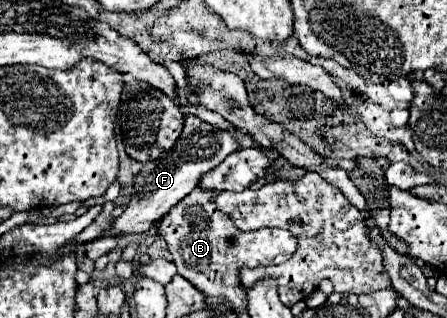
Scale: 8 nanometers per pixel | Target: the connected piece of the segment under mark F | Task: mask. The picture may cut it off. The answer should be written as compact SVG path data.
M186 117L182 135L176 141L176 145L166 155L162 155L160 159L144 163L140 173L134 177L134 195L130 197L126 211L114 219L112 229L108 233L96 237L94 241L86 243L86 251L84 251L86 257L96 261L98 257L102 257L102 255L106 255L118 247L116 245L118 235L122 235L122 233L144 233L150 227L154 227L160 221L160 217L168 213L170 207L174 207L178 201L182 201L190 191L194 191L200 185L202 175L216 169L230 153L234 153L238 149L240 149L240 143L234 137L234 133L220 129L216 125L204 123L198 117Z

